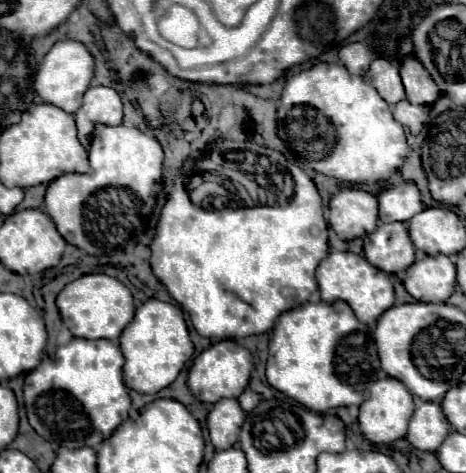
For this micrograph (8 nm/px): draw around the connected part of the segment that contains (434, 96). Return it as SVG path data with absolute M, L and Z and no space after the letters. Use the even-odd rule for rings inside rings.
M406 56L400 66L400 76L406 88L406 96L410 104L434 104L440 98L440 90L430 80L430 74L414 56Z

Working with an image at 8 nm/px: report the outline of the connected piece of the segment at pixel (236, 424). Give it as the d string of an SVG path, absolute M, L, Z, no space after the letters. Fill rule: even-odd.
M220 400L208 414L208 432L216 450L232 448L238 442L238 432L244 422L244 412L238 400Z

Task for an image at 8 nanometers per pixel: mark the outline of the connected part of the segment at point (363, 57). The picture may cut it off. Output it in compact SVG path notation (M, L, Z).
M352 42L340 48L340 62L350 70L350 74L364 76L370 68L370 62L374 60L372 50L360 42Z

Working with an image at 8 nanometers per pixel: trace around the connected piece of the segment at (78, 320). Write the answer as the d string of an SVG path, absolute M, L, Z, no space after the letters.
M86 274L66 284L56 298L56 306L66 328L76 338L88 340L116 340L126 324L130 324L130 320L134 318L134 302L130 290L120 280L106 274Z

